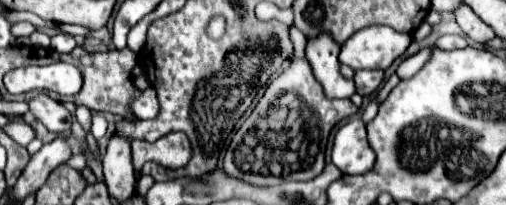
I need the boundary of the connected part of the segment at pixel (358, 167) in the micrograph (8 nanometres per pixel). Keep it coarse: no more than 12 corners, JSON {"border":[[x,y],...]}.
{"border":[[360,117],[346,121],[332,163],[348,175],[366,173],[374,151]]}

